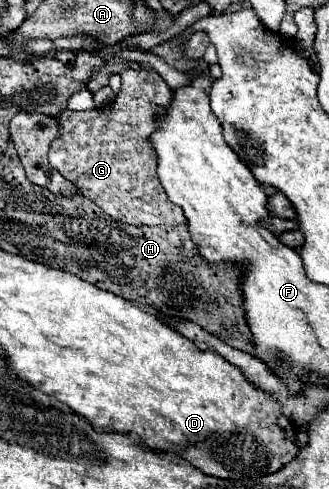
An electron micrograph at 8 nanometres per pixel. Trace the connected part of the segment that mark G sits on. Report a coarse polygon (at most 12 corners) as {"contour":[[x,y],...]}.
{"contour":[[123,72],[105,108],[57,116],[49,164],[111,218],[185,224],[149,144],[173,92]]}

